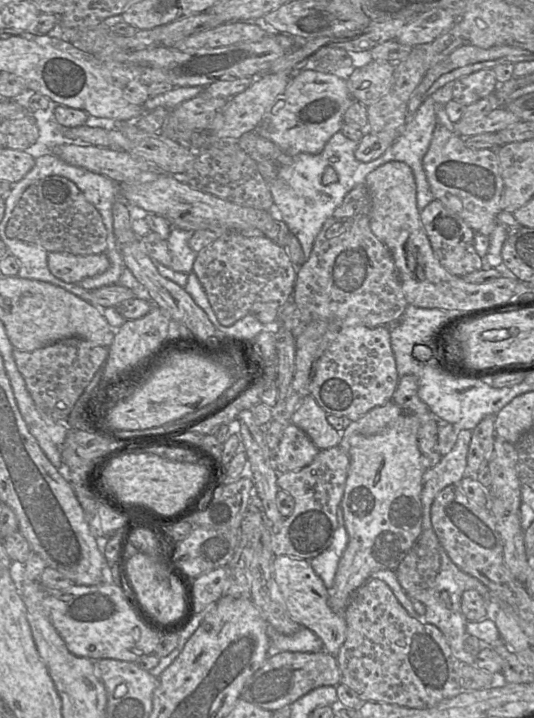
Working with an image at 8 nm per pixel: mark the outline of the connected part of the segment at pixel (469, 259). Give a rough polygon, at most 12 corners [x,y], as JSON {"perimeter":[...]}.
{"perimeter":[[434,199],[420,221],[431,247],[452,274],[484,267],[474,231]]}

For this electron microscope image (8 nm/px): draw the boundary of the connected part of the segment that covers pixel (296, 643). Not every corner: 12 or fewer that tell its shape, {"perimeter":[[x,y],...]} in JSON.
{"perimeter":[[268,625],[272,651],[324,651],[322,640],[301,627],[284,635]]}

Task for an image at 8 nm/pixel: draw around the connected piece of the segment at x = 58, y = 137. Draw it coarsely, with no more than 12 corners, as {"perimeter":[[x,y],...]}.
{"perimeter":[[57,106],[30,113],[39,130],[26,150],[34,159],[61,145],[91,145],[64,135],[69,127],[56,121]]}

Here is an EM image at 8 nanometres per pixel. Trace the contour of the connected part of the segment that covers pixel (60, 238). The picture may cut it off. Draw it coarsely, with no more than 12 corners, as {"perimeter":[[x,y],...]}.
{"perimeter":[[62,176],[31,184],[8,238],[104,253],[100,213]]}

